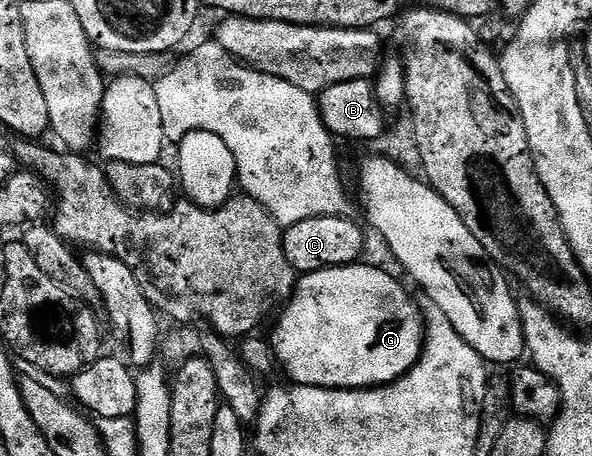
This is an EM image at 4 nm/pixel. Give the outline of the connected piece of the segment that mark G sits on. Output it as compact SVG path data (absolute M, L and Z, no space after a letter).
M362 265L333 266L301 275L293 296L281 307L272 345L277 365L282 365L293 385L325 390L369 390L394 382L417 364L426 340L426 323L419 303L410 299L409 292L388 271Z

